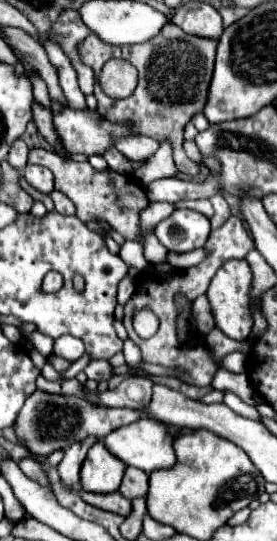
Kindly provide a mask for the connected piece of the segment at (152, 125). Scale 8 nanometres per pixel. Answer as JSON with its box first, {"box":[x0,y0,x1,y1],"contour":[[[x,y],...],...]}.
{"box":[80,22,218,178],"contour":[[[172,22],[166,24],[166,28],[162,28],[162,32],[154,36],[154,40],[132,44],[132,46],[102,44],[102,40],[98,40],[96,36],[88,36],[88,40],[80,48],[80,56],[84,64],[94,68],[96,74],[102,70],[104,62],[112,58],[128,60],[138,70],[138,86],[134,94],[128,96],[126,100],[112,100],[102,90],[94,90],[94,96],[98,100],[96,112],[110,122],[130,124],[130,130],[142,136],[150,136],[158,142],[168,140],[172,144],[176,168],[196,178],[200,174],[200,166],[186,156],[182,148],[182,142],[184,142],[182,132],[184,132],[184,126],[194,118],[194,114],[202,112],[208,100],[208,86],[214,70],[216,42],[218,40],[186,34]]]}

